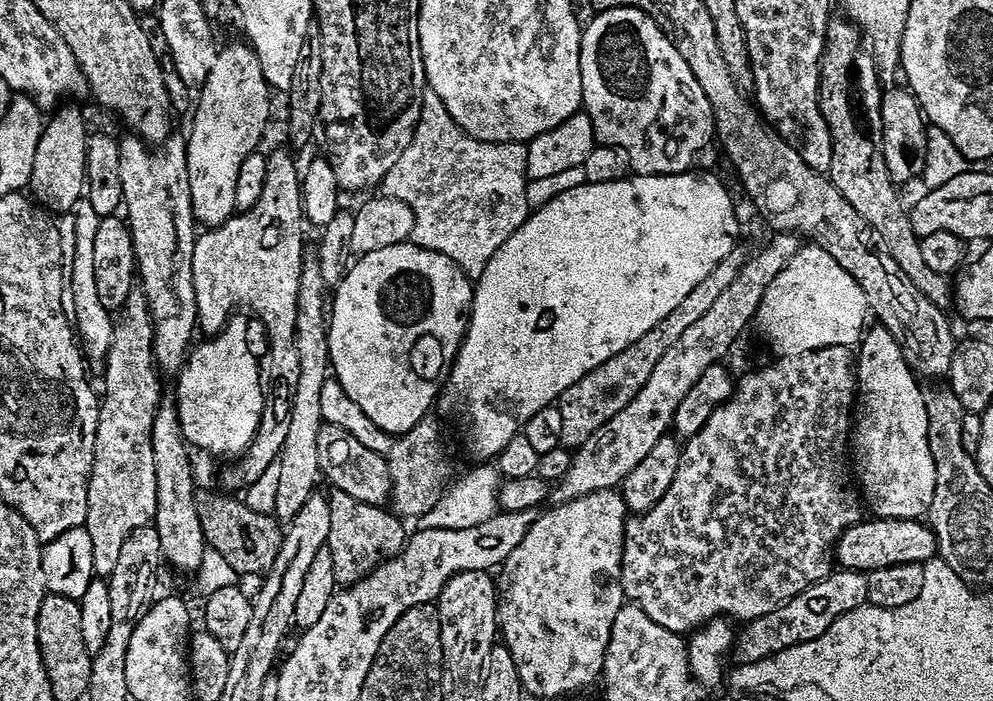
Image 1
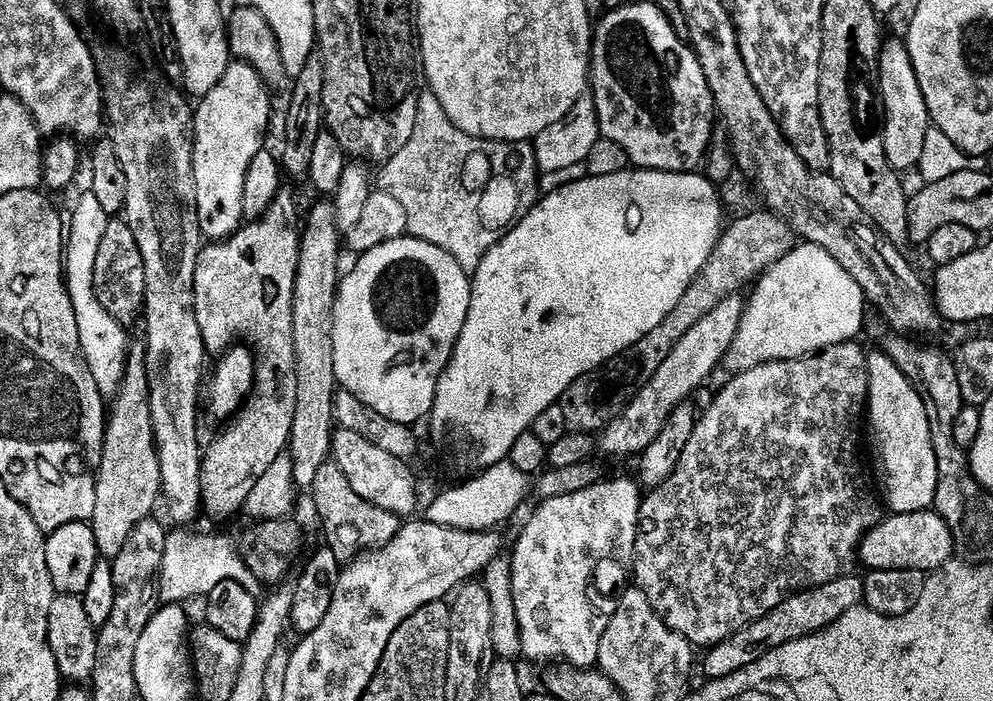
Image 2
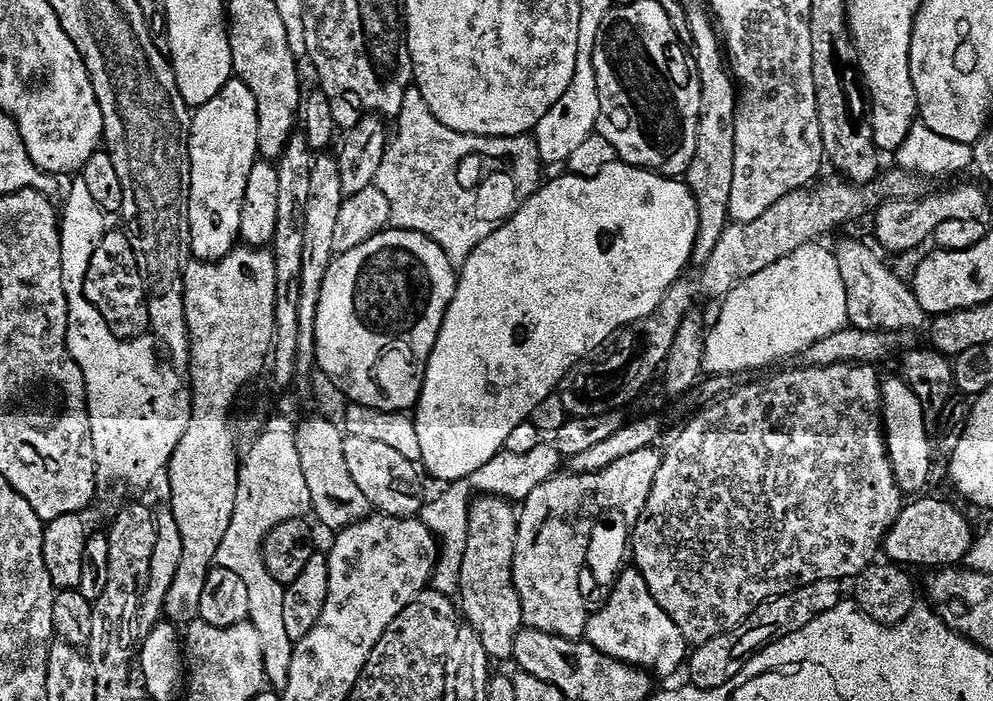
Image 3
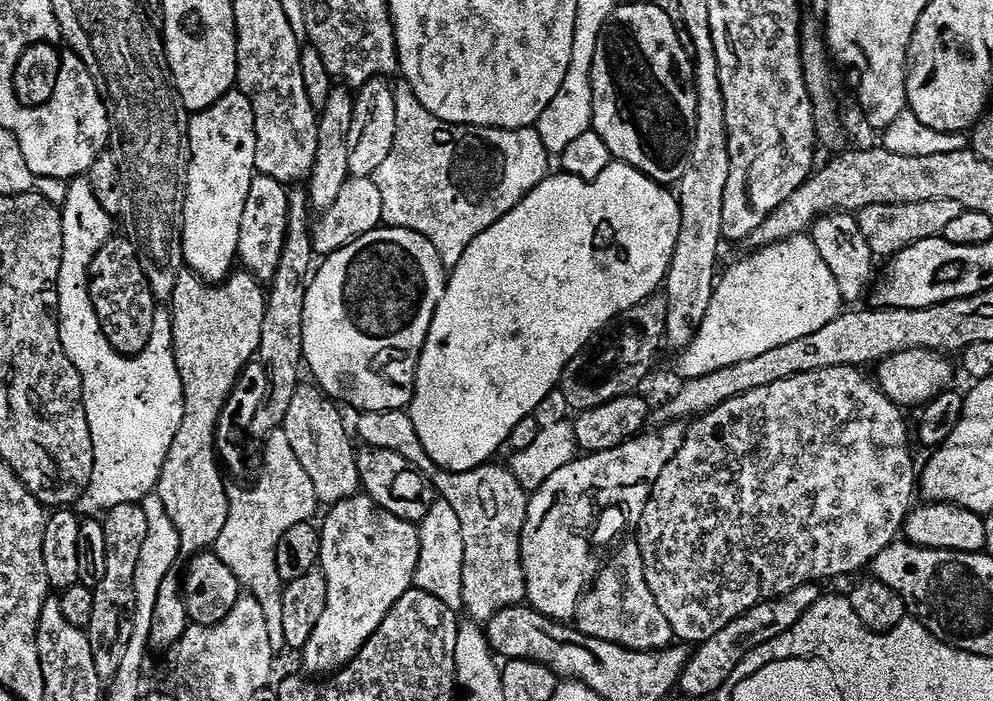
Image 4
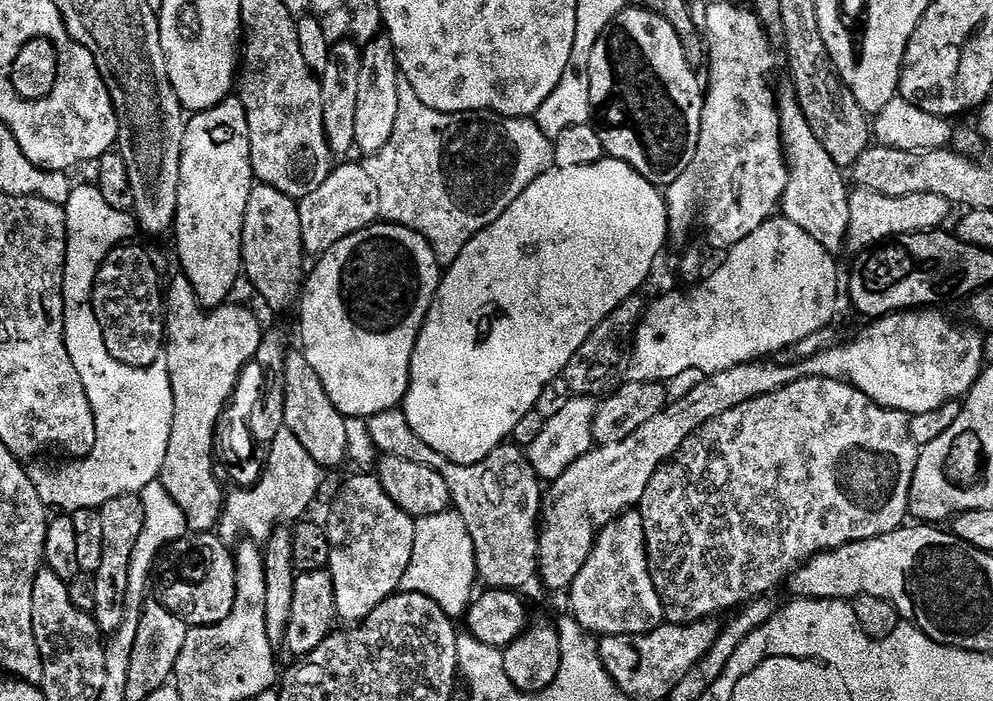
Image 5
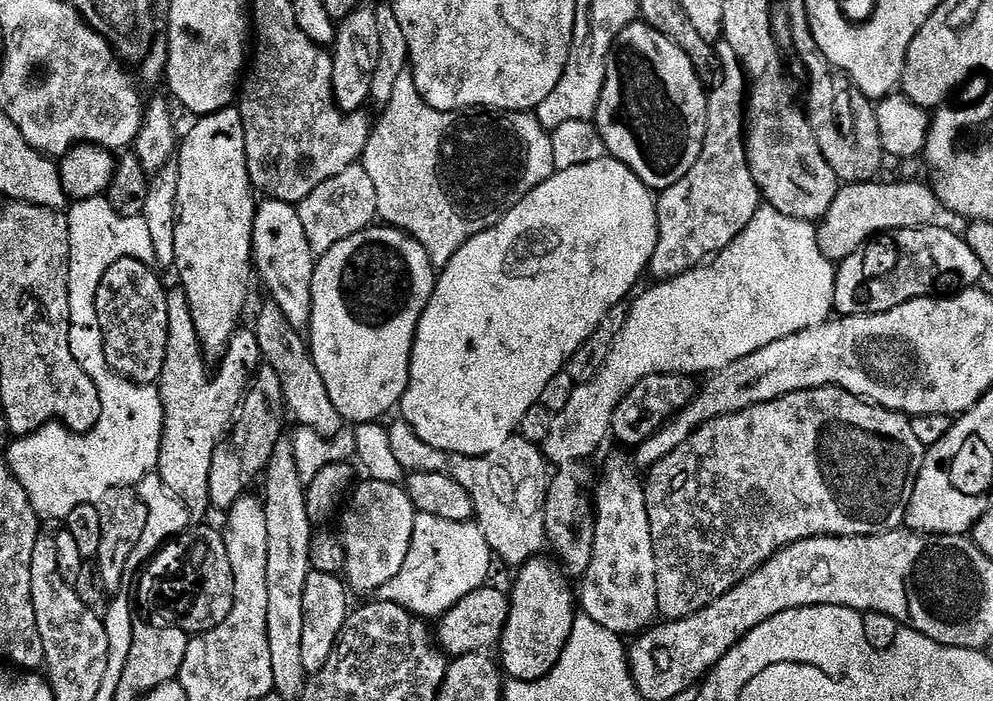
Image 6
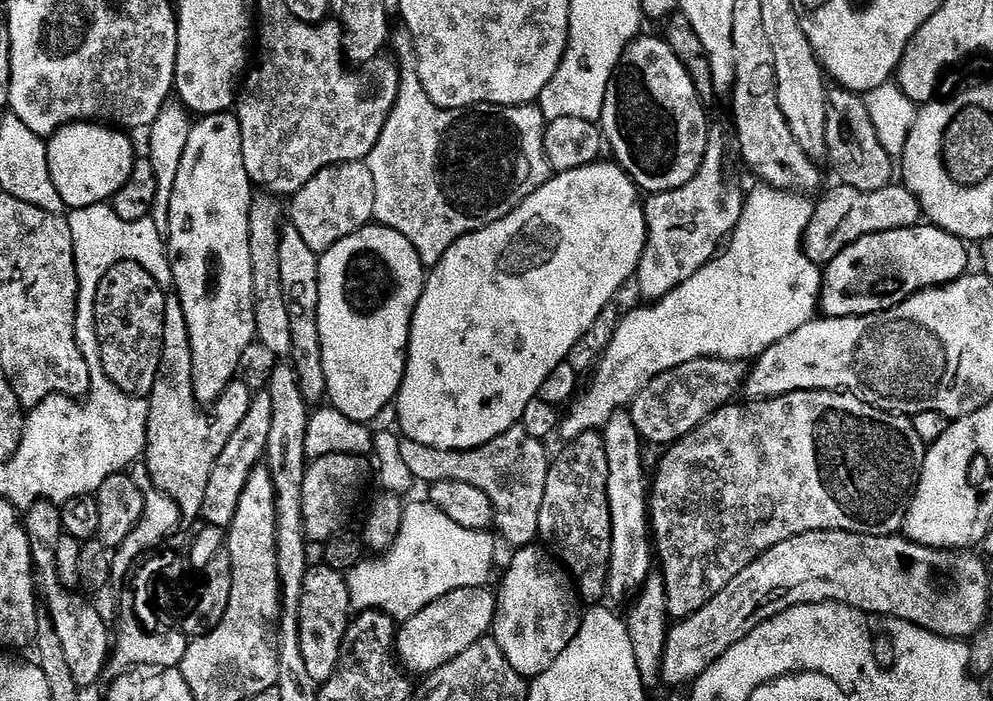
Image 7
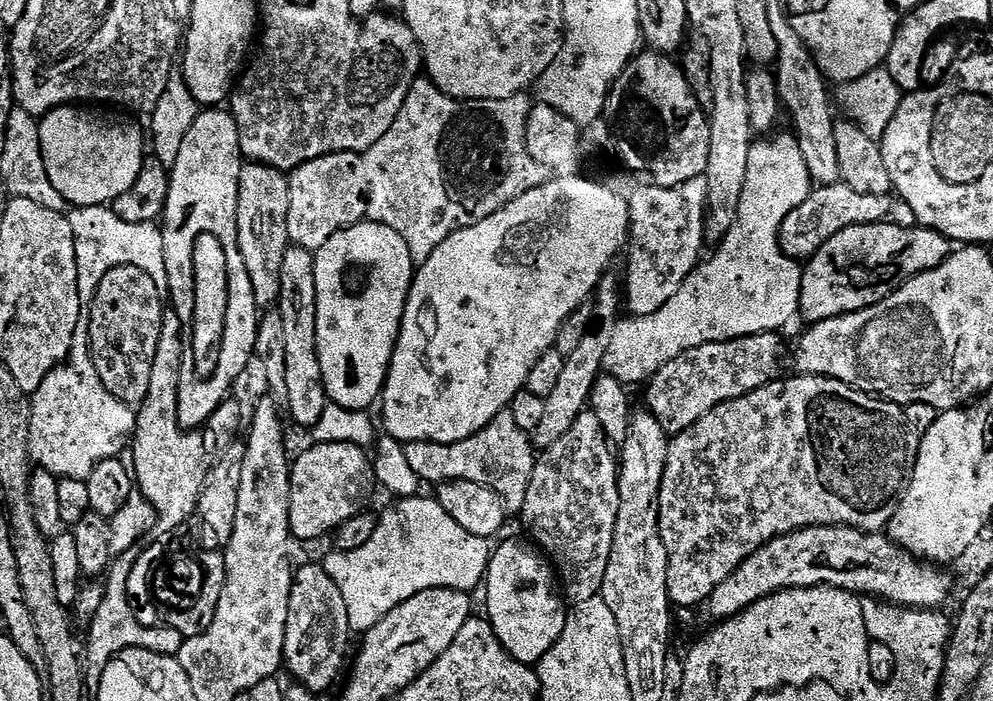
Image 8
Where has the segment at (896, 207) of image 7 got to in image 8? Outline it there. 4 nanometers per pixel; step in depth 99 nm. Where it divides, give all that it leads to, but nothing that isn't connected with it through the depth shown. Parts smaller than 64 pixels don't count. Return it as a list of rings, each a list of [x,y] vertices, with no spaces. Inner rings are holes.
[[[843,182],[817,187],[786,217],[780,227],[780,248],[792,260],[807,262],[823,244],[830,242],[834,234],[846,230],[850,226],[863,224],[878,224],[889,219],[891,199],[888,196],[871,196],[858,194],[858,190],[850,190],[850,186]]]

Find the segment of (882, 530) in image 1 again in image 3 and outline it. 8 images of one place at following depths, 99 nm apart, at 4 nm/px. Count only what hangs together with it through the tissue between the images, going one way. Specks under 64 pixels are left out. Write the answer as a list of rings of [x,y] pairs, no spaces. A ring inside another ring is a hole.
[[[922,498],[913,499],[911,502],[905,503],[904,509],[900,512],[900,517],[896,519],[894,522],[894,526],[889,530],[888,535],[884,538],[884,543],[882,545],[882,552],[885,557],[893,565],[897,566],[909,566],[908,564],[913,564],[916,568],[928,568],[927,570],[936,570],[939,569],[941,566],[956,566],[959,565],[961,562],[967,561],[968,559],[968,551],[971,550],[972,545],[974,543],[974,531],[972,532],[972,528],[968,525],[967,520],[964,518],[963,514],[959,512],[958,509],[955,508],[952,504],[947,504],[944,500],[918,500]]]

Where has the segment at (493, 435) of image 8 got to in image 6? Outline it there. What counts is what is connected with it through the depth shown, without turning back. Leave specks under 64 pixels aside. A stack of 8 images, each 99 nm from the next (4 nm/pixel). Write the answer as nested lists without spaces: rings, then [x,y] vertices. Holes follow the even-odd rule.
[[[396,418],[396,421],[392,425],[388,424],[386,429],[389,434],[390,448],[405,473],[437,472],[438,474],[446,474],[450,478],[454,478],[454,482],[458,482],[458,486],[462,486],[462,490],[466,490],[466,494],[470,494],[476,511],[475,523],[480,525],[486,542],[492,547],[493,557],[500,559],[501,556],[506,563],[519,566],[543,553],[540,551],[546,548],[544,498],[548,495],[550,483],[548,468],[550,469],[550,464],[541,445],[532,444],[528,440],[523,440],[520,435],[514,434],[509,440],[502,442],[502,446],[498,446],[498,450],[490,450],[490,454],[463,456],[446,450],[438,450],[434,446],[422,442],[422,438],[418,438],[418,434],[414,434],[412,427],[402,418]]]

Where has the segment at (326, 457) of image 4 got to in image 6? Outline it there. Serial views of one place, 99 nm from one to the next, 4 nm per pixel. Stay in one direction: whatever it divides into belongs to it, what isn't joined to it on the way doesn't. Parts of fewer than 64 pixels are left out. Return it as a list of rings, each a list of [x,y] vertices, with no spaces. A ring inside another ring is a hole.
[[[265,302],[261,306],[260,317],[256,320],[254,331],[263,363],[274,368],[282,384],[287,415],[291,419],[293,416],[299,427],[309,427],[324,437],[334,437],[340,433],[342,430],[340,415],[338,410],[334,410],[334,402],[330,402],[330,390],[326,390],[326,382],[322,382],[318,366],[314,366],[309,341],[301,332],[294,330],[294,326],[290,326],[279,306],[271,302]]]

